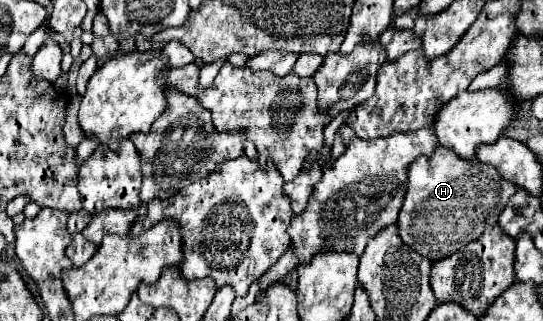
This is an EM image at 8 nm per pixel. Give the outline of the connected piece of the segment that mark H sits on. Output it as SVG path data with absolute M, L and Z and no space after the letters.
M436 147L432 157L418 157L408 167L408 185L398 215L400 239L430 261L448 257L478 239L486 225L496 225L516 185L502 179L492 165L460 159L452 149Z

